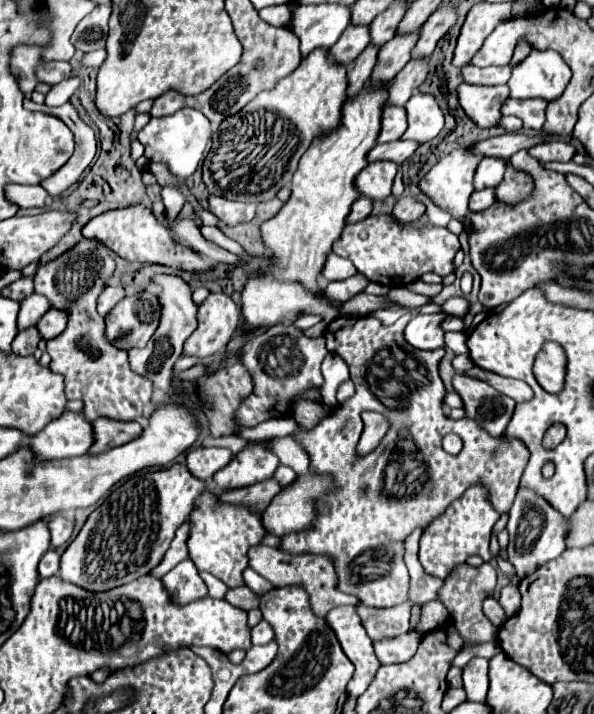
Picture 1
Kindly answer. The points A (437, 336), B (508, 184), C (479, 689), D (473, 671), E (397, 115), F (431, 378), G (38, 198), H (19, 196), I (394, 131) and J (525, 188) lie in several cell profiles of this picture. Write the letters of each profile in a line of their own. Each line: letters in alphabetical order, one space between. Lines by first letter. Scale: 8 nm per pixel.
A
B J
C D
E I
F
G H

